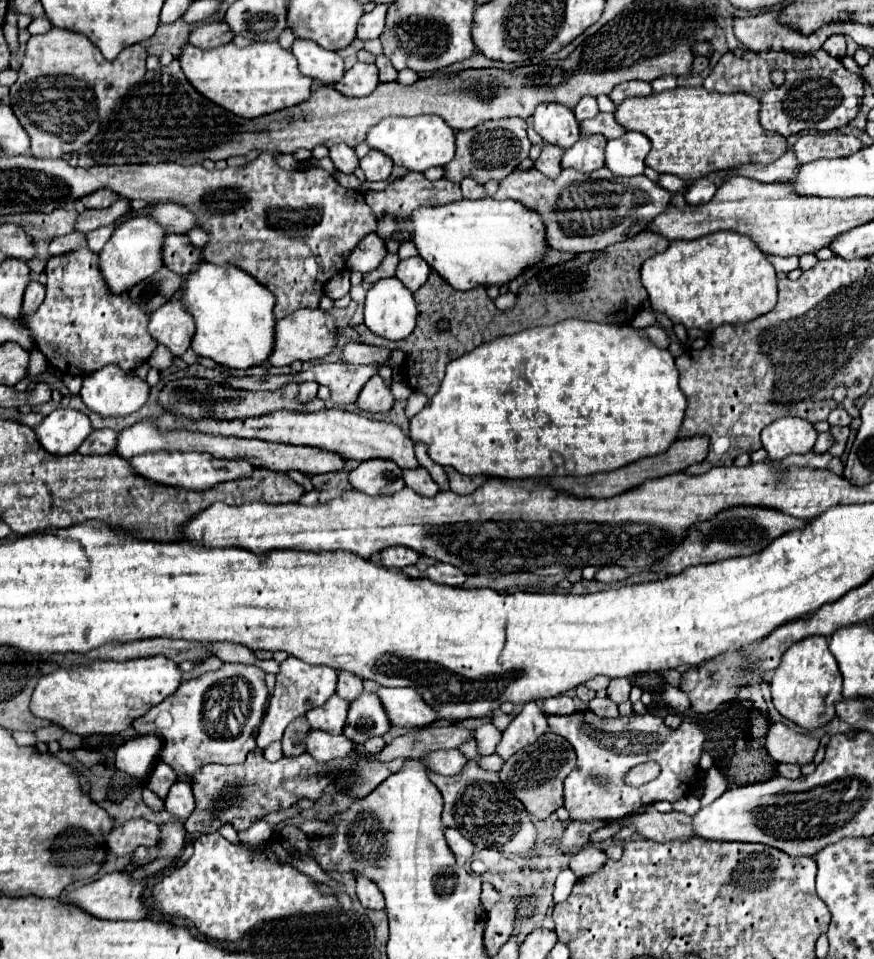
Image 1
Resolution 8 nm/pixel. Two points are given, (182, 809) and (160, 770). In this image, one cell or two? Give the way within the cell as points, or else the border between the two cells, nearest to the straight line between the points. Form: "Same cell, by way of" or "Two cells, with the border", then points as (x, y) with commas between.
Two cells, with the border (164, 799), (168, 795), (168, 792), (171, 790), (171, 787), (177, 781), (179, 781)

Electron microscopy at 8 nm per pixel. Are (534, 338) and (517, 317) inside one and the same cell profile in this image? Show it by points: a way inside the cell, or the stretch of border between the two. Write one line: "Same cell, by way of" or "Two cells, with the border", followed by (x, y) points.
Two cells, with the border (474, 350), (483, 343), (492, 342), (492, 340), (499, 337), (517, 334), (522, 332), (522, 330), (551, 326), (569, 319), (586, 321)

